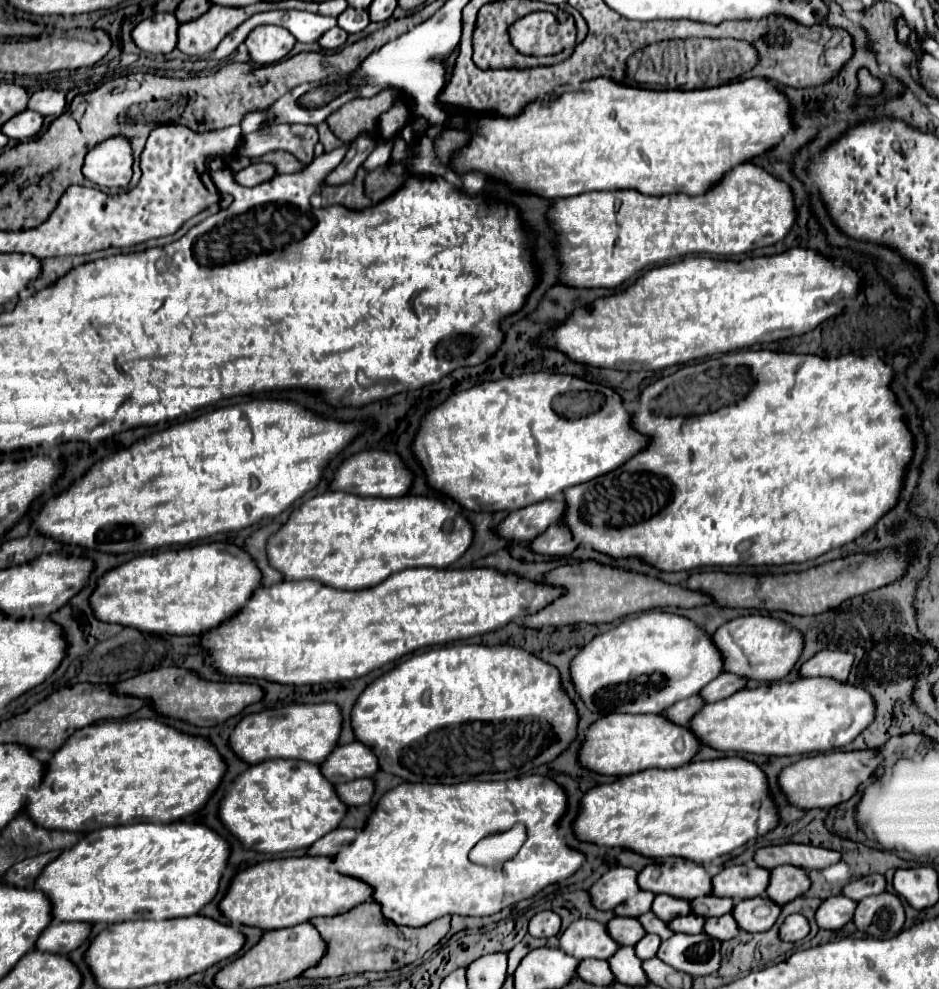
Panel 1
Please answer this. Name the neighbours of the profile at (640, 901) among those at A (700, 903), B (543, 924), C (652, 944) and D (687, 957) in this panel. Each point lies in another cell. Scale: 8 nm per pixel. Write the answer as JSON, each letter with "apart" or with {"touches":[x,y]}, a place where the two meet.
{"A":"apart","B":"apart","C":"apart","D":"apart"}

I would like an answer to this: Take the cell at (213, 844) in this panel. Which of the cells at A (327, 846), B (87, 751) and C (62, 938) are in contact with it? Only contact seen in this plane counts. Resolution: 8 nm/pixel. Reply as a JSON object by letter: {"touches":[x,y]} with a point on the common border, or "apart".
{"A":"apart","B":{"touches":[135,822]},"C":{"touches":[73,921]}}

